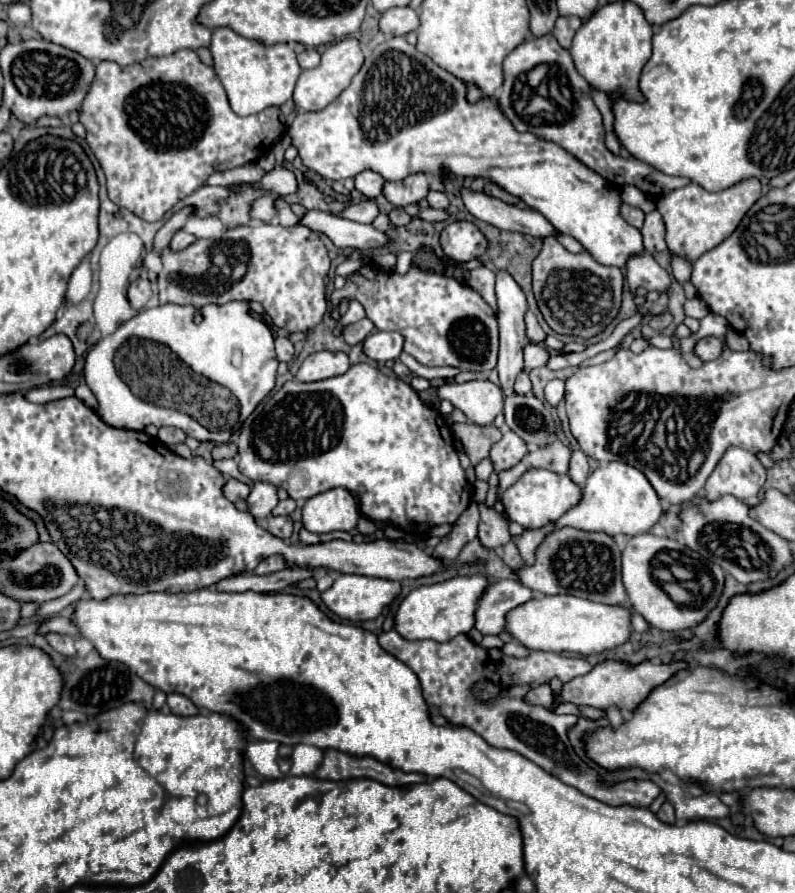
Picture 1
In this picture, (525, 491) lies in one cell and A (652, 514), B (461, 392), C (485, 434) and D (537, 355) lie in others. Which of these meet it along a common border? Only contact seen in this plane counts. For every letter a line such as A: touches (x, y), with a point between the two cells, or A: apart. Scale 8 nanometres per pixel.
A: touches (573, 506)
B: apart
C: apart
D: apart

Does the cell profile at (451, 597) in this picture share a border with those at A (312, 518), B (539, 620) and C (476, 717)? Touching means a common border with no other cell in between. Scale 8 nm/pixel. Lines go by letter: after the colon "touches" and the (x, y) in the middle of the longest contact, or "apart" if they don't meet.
A: apart
B: apart
C: touches (427, 639)

